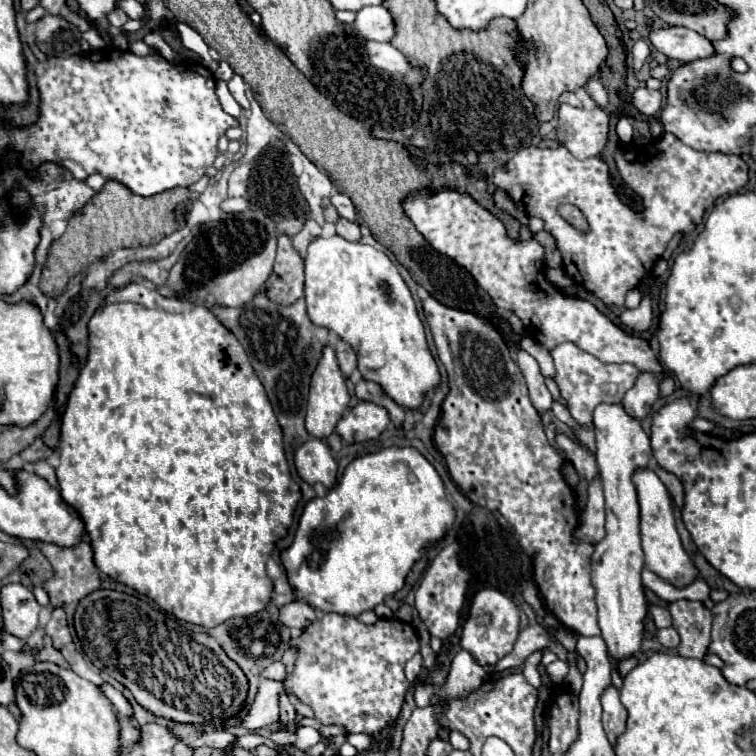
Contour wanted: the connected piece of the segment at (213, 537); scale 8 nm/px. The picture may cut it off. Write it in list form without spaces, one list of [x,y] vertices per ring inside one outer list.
[[[128,284],[110,294],[102,308],[96,310],[90,324],[90,354],[82,368],[70,396],[60,428],[60,466],[56,468],[62,498],[78,512],[90,536],[94,564],[106,576],[126,584],[138,594],[152,598],[162,610],[174,614],[178,620],[216,628],[224,620],[238,616],[252,616],[266,608],[272,596],[272,580],[266,576],[266,560],[270,558],[276,542],[286,536],[294,508],[300,500],[300,488],[292,482],[288,462],[282,448],[282,428],[268,404],[262,382],[258,380],[244,348],[236,336],[226,330],[208,308],[198,308],[194,302],[164,298],[156,290],[142,284]]]

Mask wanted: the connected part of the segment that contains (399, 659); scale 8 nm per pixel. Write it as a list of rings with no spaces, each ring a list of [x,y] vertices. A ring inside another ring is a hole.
[[[324,614],[298,638],[292,638],[292,646],[300,650],[292,676],[280,682],[260,682],[242,728],[260,730],[279,721],[278,698],[282,692],[290,692],[308,704],[322,724],[340,724],[348,732],[378,734],[396,720],[410,688],[404,676],[404,664],[418,650],[418,636],[410,624],[396,618],[362,624],[354,616]]]

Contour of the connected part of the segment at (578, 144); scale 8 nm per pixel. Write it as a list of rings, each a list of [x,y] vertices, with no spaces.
[[[570,104],[558,108],[558,142],[576,158],[600,156],[608,138],[608,116],[602,108],[584,110]]]

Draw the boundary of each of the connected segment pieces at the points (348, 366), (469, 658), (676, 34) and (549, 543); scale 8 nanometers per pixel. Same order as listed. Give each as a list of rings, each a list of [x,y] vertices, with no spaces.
[[[340,340],[336,344],[336,356],[338,356],[338,364],[340,364],[342,374],[348,378],[356,370],[356,354],[354,354],[354,350],[346,342]]]
[[[460,650],[450,666],[446,684],[438,690],[442,698],[464,698],[488,678],[486,670],[476,664],[476,658],[468,650]]]
[[[650,28],[648,38],[658,52],[680,62],[692,62],[714,54],[710,40],[688,28]]]
[[[428,296],[424,300],[424,316],[428,320],[436,352],[448,374],[448,394],[442,402],[442,416],[434,430],[436,448],[444,454],[450,476],[458,488],[478,506],[498,510],[514,528],[520,546],[534,560],[534,578],[546,608],[574,634],[600,636],[596,620],[596,600],[590,582],[590,556],[592,544],[576,544],[574,528],[578,524],[576,500],[572,488],[562,478],[562,456],[548,444],[540,416],[536,414],[522,372],[512,360],[512,352],[506,346],[498,330],[476,314],[442,306]]]

